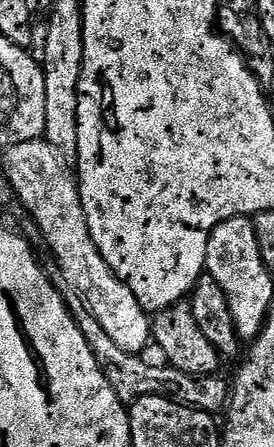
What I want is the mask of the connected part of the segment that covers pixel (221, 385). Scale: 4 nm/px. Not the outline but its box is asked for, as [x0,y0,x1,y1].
[58,280,230,415]

